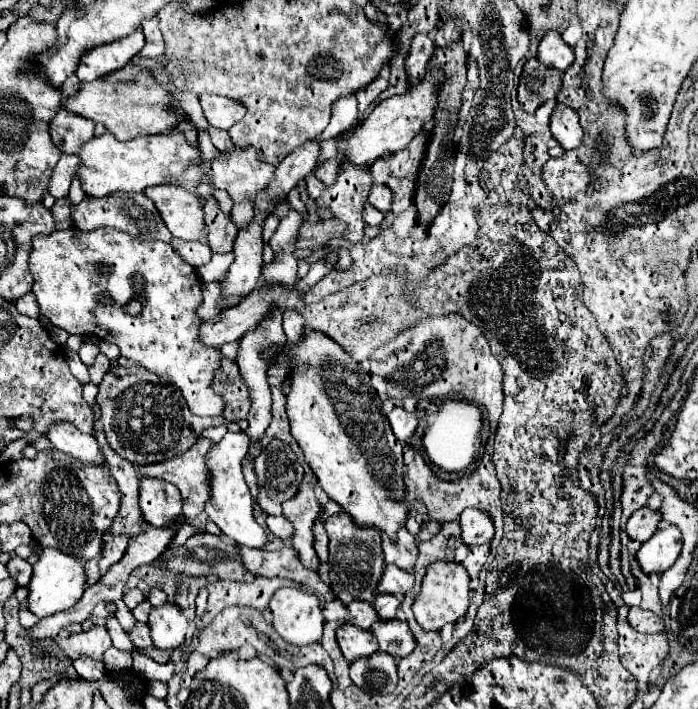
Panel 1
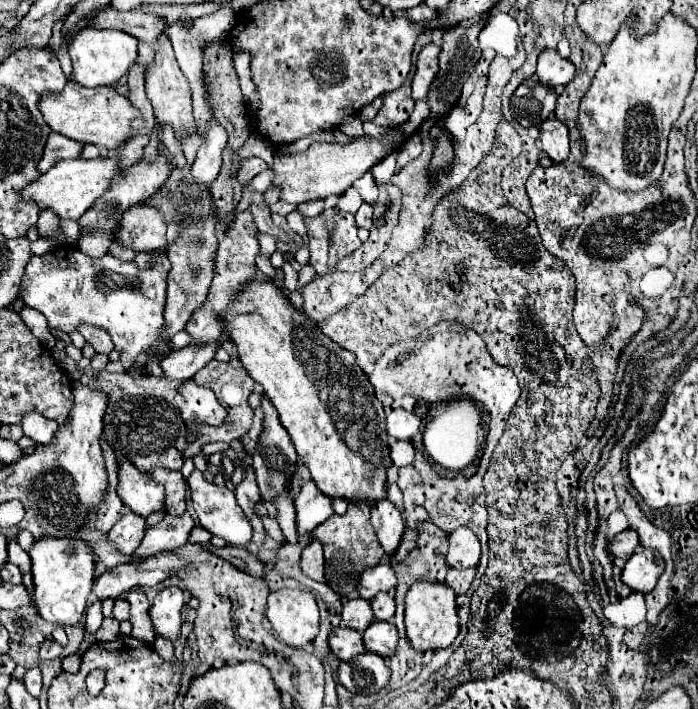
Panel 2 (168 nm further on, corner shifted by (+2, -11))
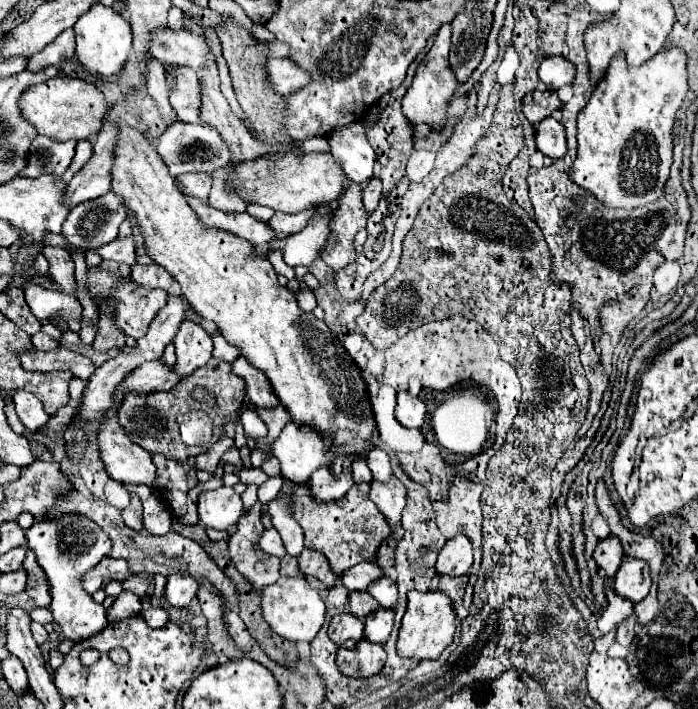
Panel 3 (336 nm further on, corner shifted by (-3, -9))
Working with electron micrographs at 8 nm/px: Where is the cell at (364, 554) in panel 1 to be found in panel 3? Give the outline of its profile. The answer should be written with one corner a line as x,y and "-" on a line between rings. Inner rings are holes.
284,479
282,491
292,497
290,509
294,511
294,519
300,523
304,529
304,543
308,549
316,549
324,553
330,561
332,571
340,577
346,569
362,563
362,561
372,561
376,557
378,545
390,537
392,527
386,521
386,517
376,509
376,505
368,499
368,483
354,483
350,491
328,503
320,503
312,497
308,483
304,485
294,485
292,481

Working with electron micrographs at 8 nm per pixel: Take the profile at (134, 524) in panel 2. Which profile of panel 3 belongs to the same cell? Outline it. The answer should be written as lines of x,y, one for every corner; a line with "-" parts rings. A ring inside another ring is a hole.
136,493
130,495
130,505
122,511
122,519
130,529
142,529
142,501

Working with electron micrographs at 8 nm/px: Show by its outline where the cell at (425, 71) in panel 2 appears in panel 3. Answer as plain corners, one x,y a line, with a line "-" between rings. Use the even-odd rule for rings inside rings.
446,23
440,27
440,31
434,35
434,45
428,51
428,55
424,57
424,61
418,65
414,81
410,85
410,89
406,91
404,99
402,99
402,113
406,115
408,123
412,127
426,123
432,131
440,131
446,125
448,119
448,101
454,95
458,83
456,83
456,75
448,63
448,51
450,51
450,41
452,37
452,25

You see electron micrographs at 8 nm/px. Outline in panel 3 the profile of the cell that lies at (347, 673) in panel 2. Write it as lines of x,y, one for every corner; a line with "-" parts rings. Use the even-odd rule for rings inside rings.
362,639
354,649
338,647
336,665
348,677
372,677
384,667
386,653
380,645

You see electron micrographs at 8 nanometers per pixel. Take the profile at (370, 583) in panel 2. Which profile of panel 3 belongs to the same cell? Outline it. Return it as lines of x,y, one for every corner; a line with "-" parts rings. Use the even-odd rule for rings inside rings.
364,561
364,563
354,565
352,569
344,571
340,579
348,591
364,591
380,575
382,575
382,569
374,561

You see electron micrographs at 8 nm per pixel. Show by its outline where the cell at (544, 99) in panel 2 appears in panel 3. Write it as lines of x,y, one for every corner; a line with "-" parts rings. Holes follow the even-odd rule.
532,91
522,99
522,113
526,115
526,119
532,125
550,117
560,107
562,107
562,103
560,103
558,95
552,91

